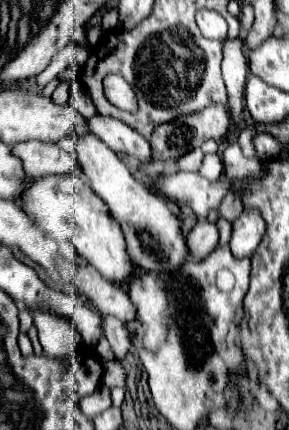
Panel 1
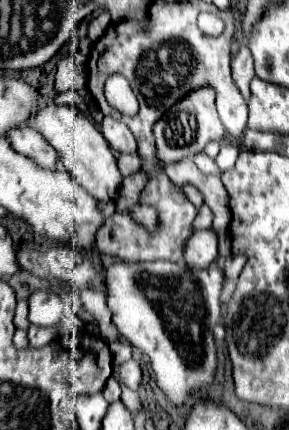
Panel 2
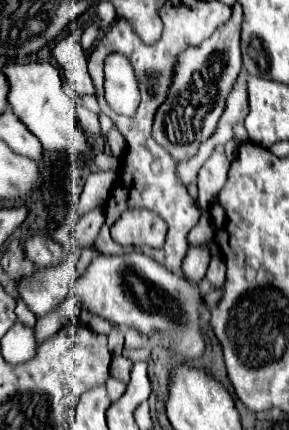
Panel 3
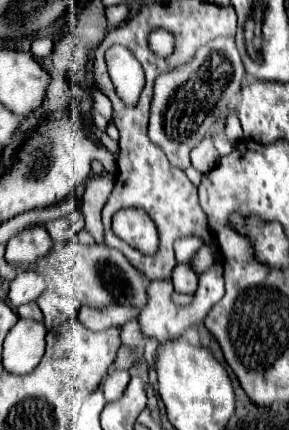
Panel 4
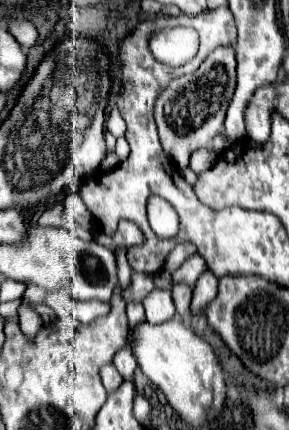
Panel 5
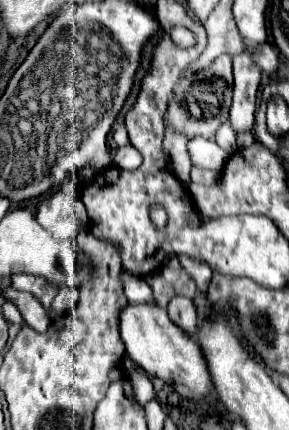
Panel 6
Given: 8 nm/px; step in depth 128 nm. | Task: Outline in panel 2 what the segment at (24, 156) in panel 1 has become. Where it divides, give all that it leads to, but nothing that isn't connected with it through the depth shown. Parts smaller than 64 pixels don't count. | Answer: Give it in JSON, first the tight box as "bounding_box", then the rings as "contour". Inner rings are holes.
{"bounding_box":[8,124,56,168],"contour":[[[20,124],[20,128],[12,128],[12,132],[8,132],[8,140],[18,154],[32,158],[40,168],[56,168],[56,150],[34,128]]]}

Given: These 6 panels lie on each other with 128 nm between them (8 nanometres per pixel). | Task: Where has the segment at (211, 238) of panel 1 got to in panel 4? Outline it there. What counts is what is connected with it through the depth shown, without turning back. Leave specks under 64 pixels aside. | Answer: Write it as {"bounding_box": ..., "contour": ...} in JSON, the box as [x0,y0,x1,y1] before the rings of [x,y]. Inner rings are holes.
{"bounding_box":[172,264,198,294],"contour":[[[178,264],[172,272],[172,282],[174,290],[180,294],[194,294],[198,286],[198,276],[192,272],[188,264]]]}

